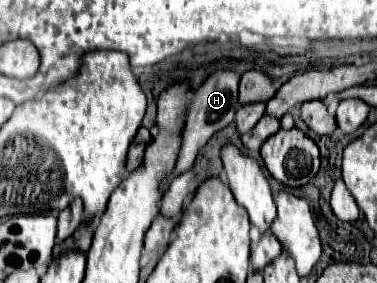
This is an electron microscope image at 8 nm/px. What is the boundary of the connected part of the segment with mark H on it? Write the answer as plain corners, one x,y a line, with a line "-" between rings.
215,70
195,90
193,102
189,106
189,114
187,114
187,120
185,120
185,128
183,128
183,144
181,144
181,152
179,152
179,158
177,158
177,166
175,166
175,172
169,176
169,180
173,180
181,172
187,172
193,166
197,152
207,144
207,140
217,130
221,130
223,126
229,126
235,120
235,112
237,112
237,104
239,104
237,102
239,78
241,78
239,72
233,72
233,70

